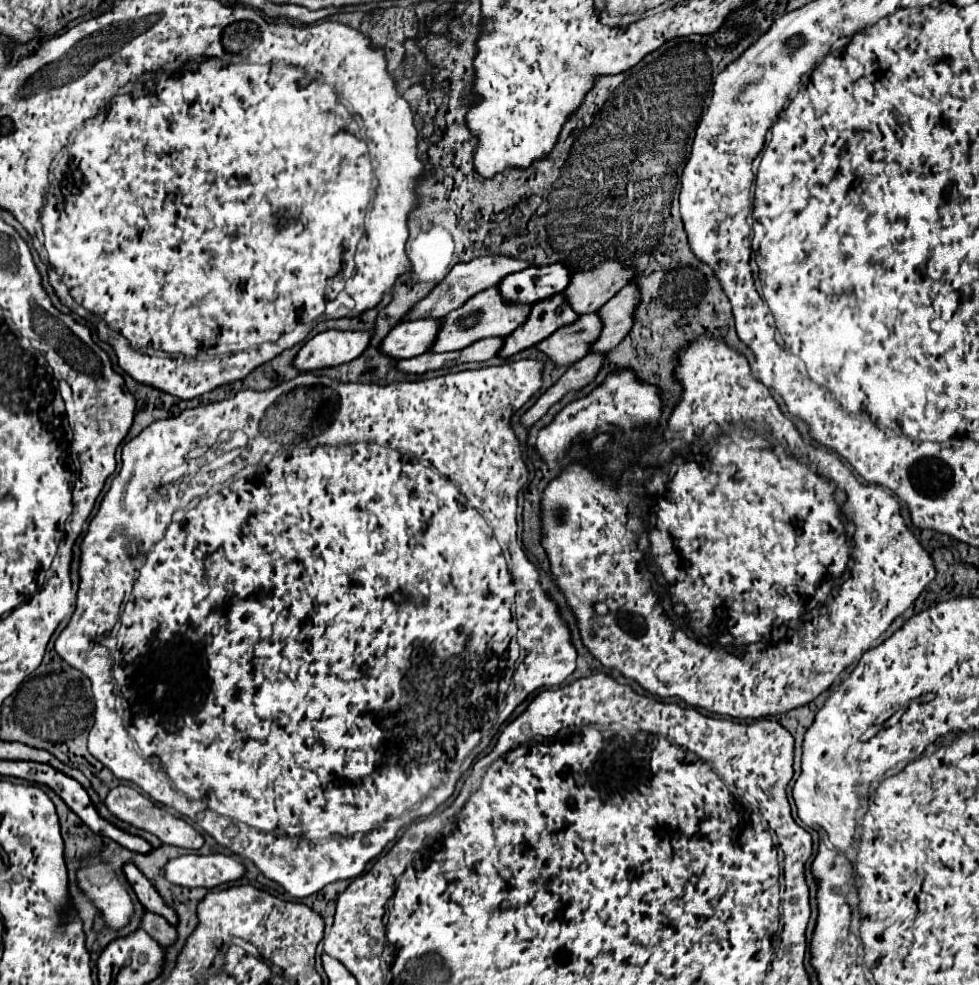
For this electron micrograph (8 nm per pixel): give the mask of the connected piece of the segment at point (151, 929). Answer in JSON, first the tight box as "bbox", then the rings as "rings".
{"bbox":[140,912,176,946],"rings":[[[144,912],[142,920],[140,920],[140,928],[146,930],[162,946],[168,946],[176,940],[176,928],[172,924],[168,924],[162,916]]]}

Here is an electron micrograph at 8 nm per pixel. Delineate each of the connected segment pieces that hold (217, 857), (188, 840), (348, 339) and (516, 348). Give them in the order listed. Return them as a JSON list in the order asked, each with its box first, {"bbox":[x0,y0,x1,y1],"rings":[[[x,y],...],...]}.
[{"bbox":[164,854,242,888],"rings":[[[186,854],[168,860],[164,866],[164,878],[172,884],[186,888],[216,888],[220,884],[238,880],[242,874],[242,862],[224,854]]]},{"bbox":[104,786,204,850],"rings":[[[116,786],[116,788],[112,788],[112,790],[108,792],[104,804],[106,804],[106,808],[108,808],[116,818],[120,818],[120,820],[126,822],[126,824],[132,824],[132,826],[136,826],[136,828],[142,828],[142,830],[146,830],[146,832],[158,836],[164,844],[174,844],[174,846],[180,846],[180,848],[186,848],[186,850],[198,850],[198,848],[204,844],[202,836],[200,836],[186,820],[168,814],[168,812],[162,810],[160,806],[156,806],[150,798],[142,796],[138,790],[130,788],[130,786]]]},{"bbox":[292,332,370,372],"rings":[[[320,332],[300,348],[300,352],[292,360],[292,366],[300,372],[312,372],[350,362],[364,352],[368,340],[370,332]]]},{"bbox":[498,294,578,358],"rings":[[[560,294],[550,296],[548,300],[538,300],[536,304],[532,304],[532,312],[524,320],[524,324],[504,338],[498,356],[510,358],[538,344],[540,340],[550,336],[556,328],[562,328],[564,324],[576,320],[576,316],[578,314],[568,306],[568,302]]]}]

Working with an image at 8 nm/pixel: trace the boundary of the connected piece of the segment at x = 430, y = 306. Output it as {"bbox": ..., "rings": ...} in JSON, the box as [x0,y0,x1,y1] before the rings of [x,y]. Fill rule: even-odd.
{"bbox":[402,256,532,322],"rings":[[[482,256],[482,258],[474,258],[470,262],[460,262],[456,264],[448,276],[438,282],[432,292],[418,300],[408,312],[406,316],[402,318],[404,322],[406,320],[420,320],[420,318],[440,318],[440,316],[446,316],[452,308],[458,308],[460,304],[464,304],[464,300],[468,300],[468,296],[474,296],[476,292],[484,290],[484,288],[490,288],[490,286],[496,286],[496,280],[500,280],[500,276],[506,276],[508,272],[518,272],[520,268],[528,268],[532,266],[530,262],[522,262],[522,260],[514,260],[514,258],[508,258],[508,256]]]}

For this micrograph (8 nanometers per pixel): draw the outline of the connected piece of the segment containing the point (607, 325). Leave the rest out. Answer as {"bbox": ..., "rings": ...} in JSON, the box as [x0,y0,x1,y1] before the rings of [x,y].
{"bbox":[590,284,636,354],"rings":[[[628,284],[596,312],[602,322],[602,330],[600,336],[590,344],[590,352],[606,354],[628,334],[632,328],[632,312],[636,300],[636,286]]]}

